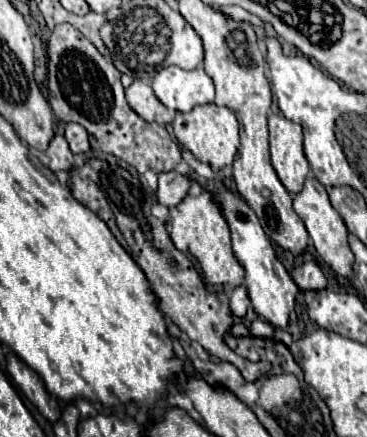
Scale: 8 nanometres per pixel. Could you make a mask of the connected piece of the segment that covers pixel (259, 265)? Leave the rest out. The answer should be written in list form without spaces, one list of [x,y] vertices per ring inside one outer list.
[[[187,174],[187,176],[193,184],[199,186],[199,190],[209,192],[213,196],[213,200],[219,204],[219,210],[223,212],[223,218],[227,220],[227,226],[231,230],[233,254],[235,254],[235,260],[245,270],[245,288],[247,288],[247,294],[249,294],[255,314],[259,318],[267,320],[275,328],[287,328],[289,312],[295,306],[295,296],[299,292],[299,286],[295,284],[291,274],[285,270],[285,266],[277,260],[277,256],[271,248],[271,242],[259,224],[259,218],[255,216],[251,206],[243,198],[237,198],[237,194],[233,194],[229,188],[213,188],[211,190],[207,184],[199,184],[191,174]]]

